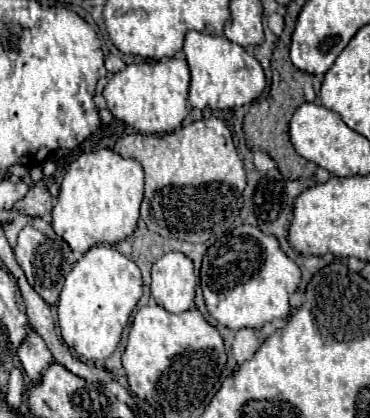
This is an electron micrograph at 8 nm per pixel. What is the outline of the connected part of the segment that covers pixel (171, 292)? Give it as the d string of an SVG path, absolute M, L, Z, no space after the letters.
M166 253L152 267L152 297L170 313L188 311L194 305L196 275L184 253Z

